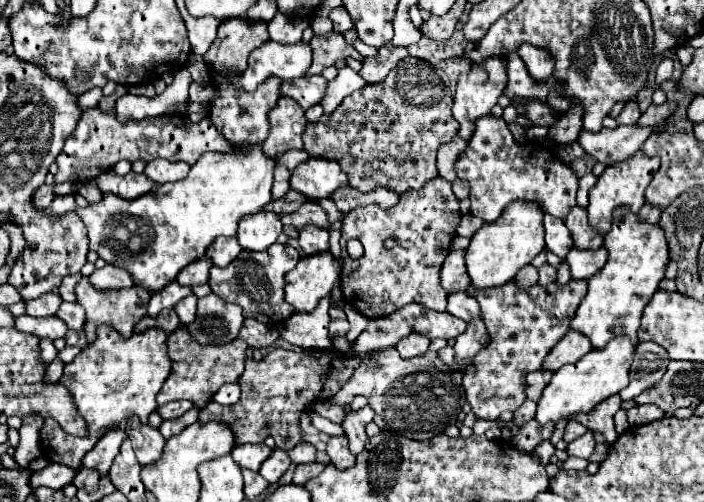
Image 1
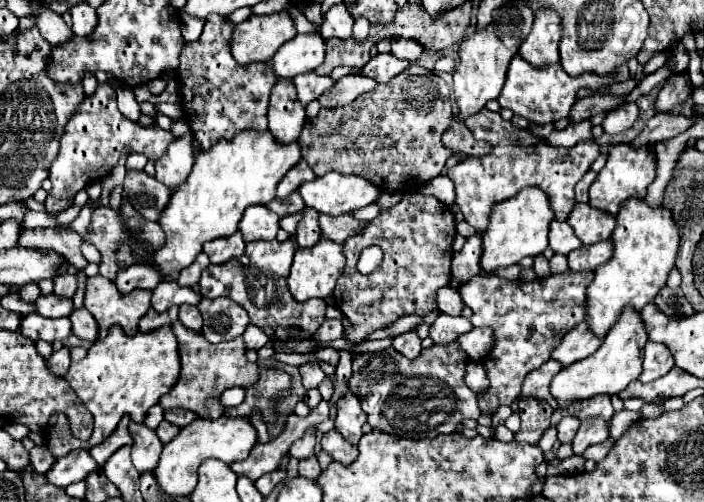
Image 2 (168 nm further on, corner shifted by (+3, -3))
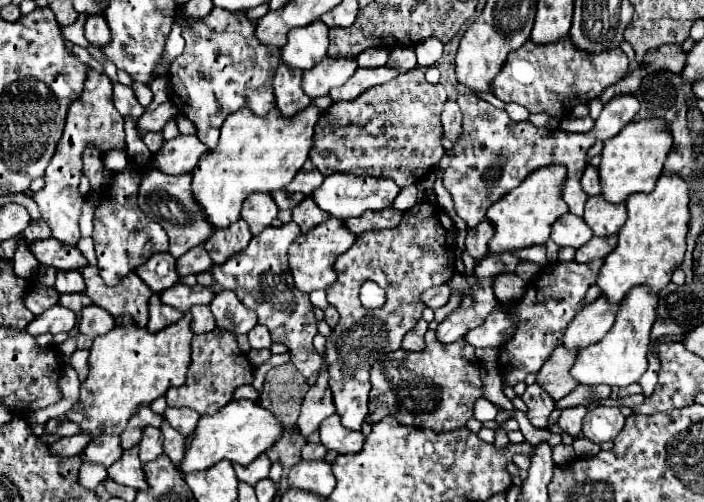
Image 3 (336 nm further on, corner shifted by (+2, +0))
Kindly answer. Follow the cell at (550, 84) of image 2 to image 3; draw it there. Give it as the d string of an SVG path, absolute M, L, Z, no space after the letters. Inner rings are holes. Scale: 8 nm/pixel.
M562 38L562 42L554 42L554 46L534 46L534 42L526 42L526 46L514 50L502 66L498 78L492 82L492 94L502 102L516 102L524 106L528 112L538 114L546 112L552 116L570 116L576 104L588 104L596 96L622 80L628 74L628 58L620 48L606 48L600 54L578 50L570 38Z

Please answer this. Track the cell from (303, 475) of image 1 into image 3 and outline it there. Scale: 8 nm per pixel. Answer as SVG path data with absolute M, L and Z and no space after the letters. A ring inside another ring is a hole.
M306 444L304 448L302 448L302 458L304 460L320 460L320 458L324 458L326 456L326 452L328 452L328 448L324 446L324 444Z

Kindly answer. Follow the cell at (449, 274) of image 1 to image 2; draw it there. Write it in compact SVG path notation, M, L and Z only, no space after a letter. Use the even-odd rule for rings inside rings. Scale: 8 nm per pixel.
M477 233L467 239L467 243L459 253L453 255L451 277L457 279L461 285L467 283L471 277L475 277L481 271L479 257L481 257L481 235Z

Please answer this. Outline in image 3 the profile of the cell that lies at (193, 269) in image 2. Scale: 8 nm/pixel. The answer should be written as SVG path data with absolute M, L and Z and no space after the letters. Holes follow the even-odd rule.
M202 246L190 248L186 254L182 254L176 260L176 270L180 276L188 276L188 274L200 274L212 268L212 260L208 256L208 252Z

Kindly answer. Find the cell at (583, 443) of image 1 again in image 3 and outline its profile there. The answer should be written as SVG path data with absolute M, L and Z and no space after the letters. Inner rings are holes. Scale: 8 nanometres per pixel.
M598 406L584 416L582 432L592 442L604 444L604 442L610 442L618 436L618 432L624 428L624 420L626 418L622 416L620 408Z

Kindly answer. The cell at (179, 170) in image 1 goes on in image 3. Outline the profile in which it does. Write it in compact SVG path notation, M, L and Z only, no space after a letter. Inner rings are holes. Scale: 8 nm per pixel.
M196 134L176 136L164 142L164 148L154 156L154 164L164 174L190 174L198 164L198 158L208 150Z

